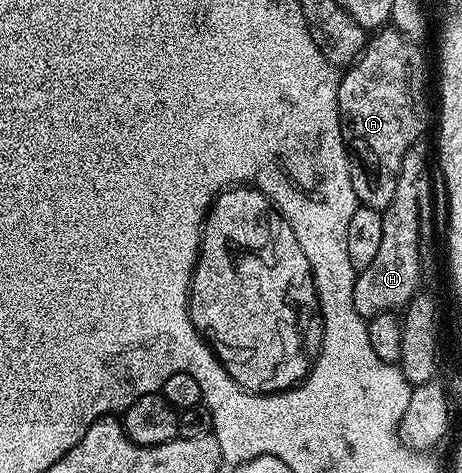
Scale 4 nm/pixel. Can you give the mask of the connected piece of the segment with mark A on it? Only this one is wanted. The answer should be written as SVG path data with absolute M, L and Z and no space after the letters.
M393 26L380 28L367 39L364 50L358 56L358 59L341 73L338 82L338 117L342 127L342 140L347 146L350 158L352 190L356 190L356 198L363 208L385 210L388 202L392 202L392 194L396 194L396 182L400 178L400 162L407 150L415 143L414 132L422 132L426 128L426 60L422 57L420 49L422 48L417 43L410 41Z

